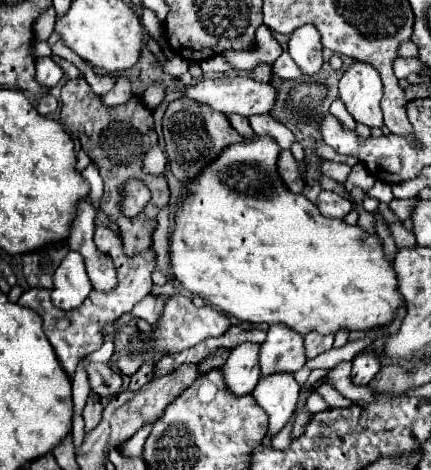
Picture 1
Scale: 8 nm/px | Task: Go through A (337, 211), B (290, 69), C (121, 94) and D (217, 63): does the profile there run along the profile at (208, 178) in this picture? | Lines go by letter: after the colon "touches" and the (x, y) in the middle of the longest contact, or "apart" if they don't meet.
A: touches (326, 215)
B: apart
C: apart
D: apart

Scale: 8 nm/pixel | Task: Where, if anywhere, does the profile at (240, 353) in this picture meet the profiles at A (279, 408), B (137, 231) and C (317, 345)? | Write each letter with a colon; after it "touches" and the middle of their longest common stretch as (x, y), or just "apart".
A: touches (256, 383)
B: apart
C: apart

